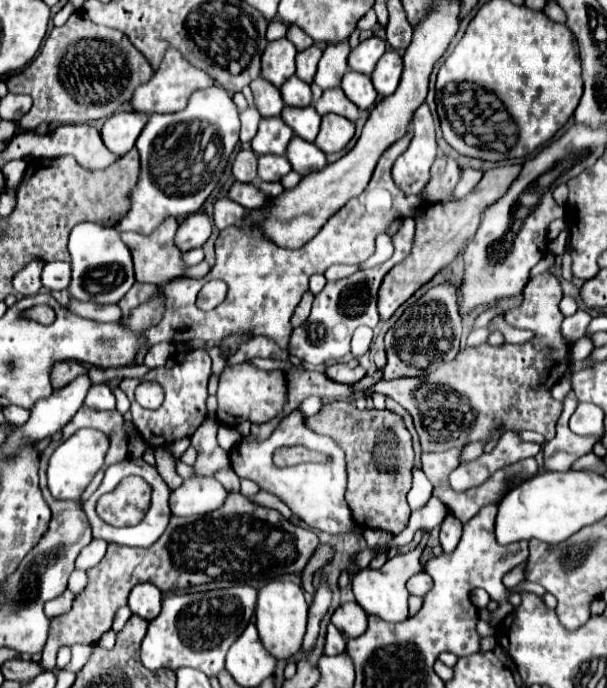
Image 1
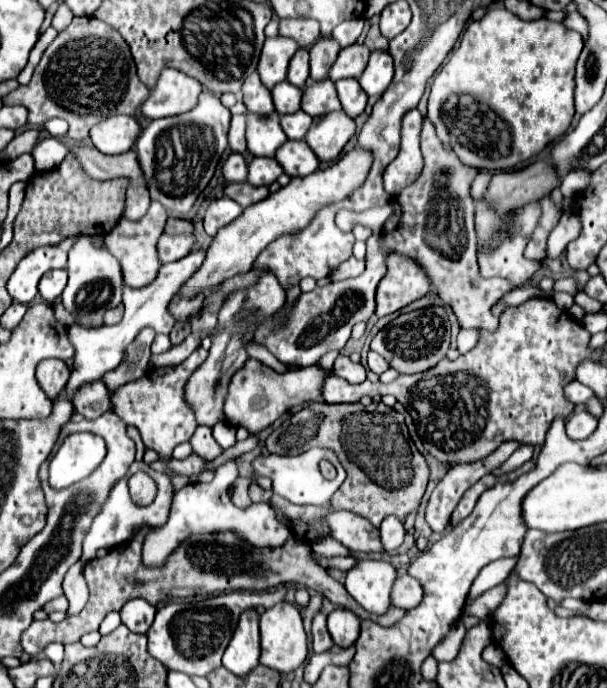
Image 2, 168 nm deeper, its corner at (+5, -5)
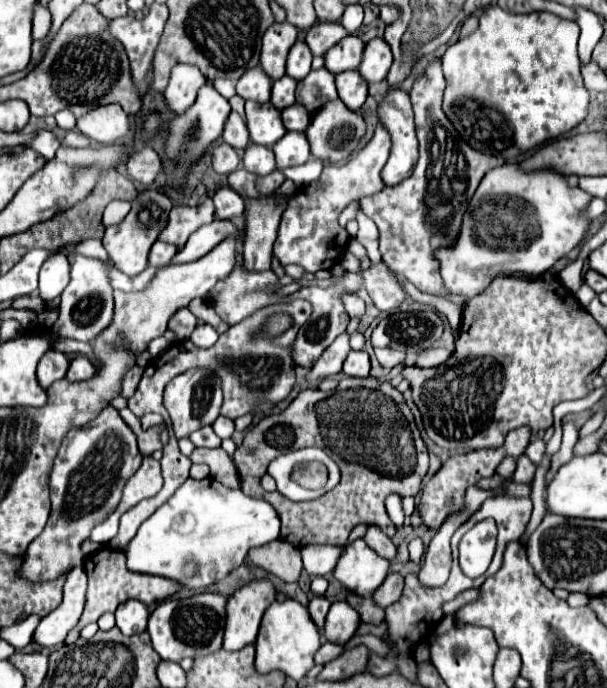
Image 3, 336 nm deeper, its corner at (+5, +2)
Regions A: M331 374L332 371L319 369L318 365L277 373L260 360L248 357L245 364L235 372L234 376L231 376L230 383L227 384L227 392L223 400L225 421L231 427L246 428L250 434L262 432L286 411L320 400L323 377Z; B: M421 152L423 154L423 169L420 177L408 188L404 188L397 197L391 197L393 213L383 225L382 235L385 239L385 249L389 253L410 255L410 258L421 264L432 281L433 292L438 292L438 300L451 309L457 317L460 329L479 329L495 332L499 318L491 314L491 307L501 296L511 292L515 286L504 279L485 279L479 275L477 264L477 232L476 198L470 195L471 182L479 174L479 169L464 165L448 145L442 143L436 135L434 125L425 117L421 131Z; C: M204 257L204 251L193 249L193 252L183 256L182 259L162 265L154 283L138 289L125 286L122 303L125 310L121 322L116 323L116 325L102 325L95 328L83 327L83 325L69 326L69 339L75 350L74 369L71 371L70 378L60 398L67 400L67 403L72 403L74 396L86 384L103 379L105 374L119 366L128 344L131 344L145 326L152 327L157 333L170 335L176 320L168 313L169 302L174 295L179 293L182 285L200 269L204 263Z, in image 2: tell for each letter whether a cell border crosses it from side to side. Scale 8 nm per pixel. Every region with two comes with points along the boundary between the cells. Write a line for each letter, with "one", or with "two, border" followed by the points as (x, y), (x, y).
A: one
B: one
C: one

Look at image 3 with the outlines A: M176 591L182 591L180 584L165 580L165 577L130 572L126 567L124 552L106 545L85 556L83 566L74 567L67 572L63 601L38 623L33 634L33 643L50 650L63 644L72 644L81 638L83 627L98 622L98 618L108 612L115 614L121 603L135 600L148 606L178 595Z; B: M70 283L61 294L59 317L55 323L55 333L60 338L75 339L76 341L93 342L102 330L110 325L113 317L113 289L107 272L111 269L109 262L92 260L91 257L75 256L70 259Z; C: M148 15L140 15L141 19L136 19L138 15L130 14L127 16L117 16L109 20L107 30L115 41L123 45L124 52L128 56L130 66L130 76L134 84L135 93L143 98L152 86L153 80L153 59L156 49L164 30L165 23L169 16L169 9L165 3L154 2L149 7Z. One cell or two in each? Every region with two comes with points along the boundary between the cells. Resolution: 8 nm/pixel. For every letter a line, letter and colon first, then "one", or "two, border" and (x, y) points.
A: two, border (83, 566), (83, 571), (86, 575), (84, 604), (78, 622), (65, 636), (65, 643)
B: one
C: one

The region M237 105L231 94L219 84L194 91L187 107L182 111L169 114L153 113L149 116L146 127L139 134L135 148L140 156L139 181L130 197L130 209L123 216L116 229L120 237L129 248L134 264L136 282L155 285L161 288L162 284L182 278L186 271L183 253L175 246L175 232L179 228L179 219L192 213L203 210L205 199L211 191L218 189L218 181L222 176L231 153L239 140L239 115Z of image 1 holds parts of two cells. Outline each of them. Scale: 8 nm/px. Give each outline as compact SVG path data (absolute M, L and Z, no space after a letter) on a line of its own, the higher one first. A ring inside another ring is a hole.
M219 84L194 91L187 107L182 111L169 114L153 113L149 116L146 127L139 134L135 148L140 156L139 181L130 197L130 209L123 216L116 229L119 232L134 232L150 235L166 218L173 216L182 219L192 213L203 210L205 199L211 191L218 189L218 181L222 176L231 153L239 140L239 115L237 105L231 94Z
M173 216L166 218L150 235L134 232L120 232L120 237L129 248L134 264L134 277L136 282L155 285L161 288L162 284L182 278L186 271L183 253L175 246L175 232L179 228L179 219Z

